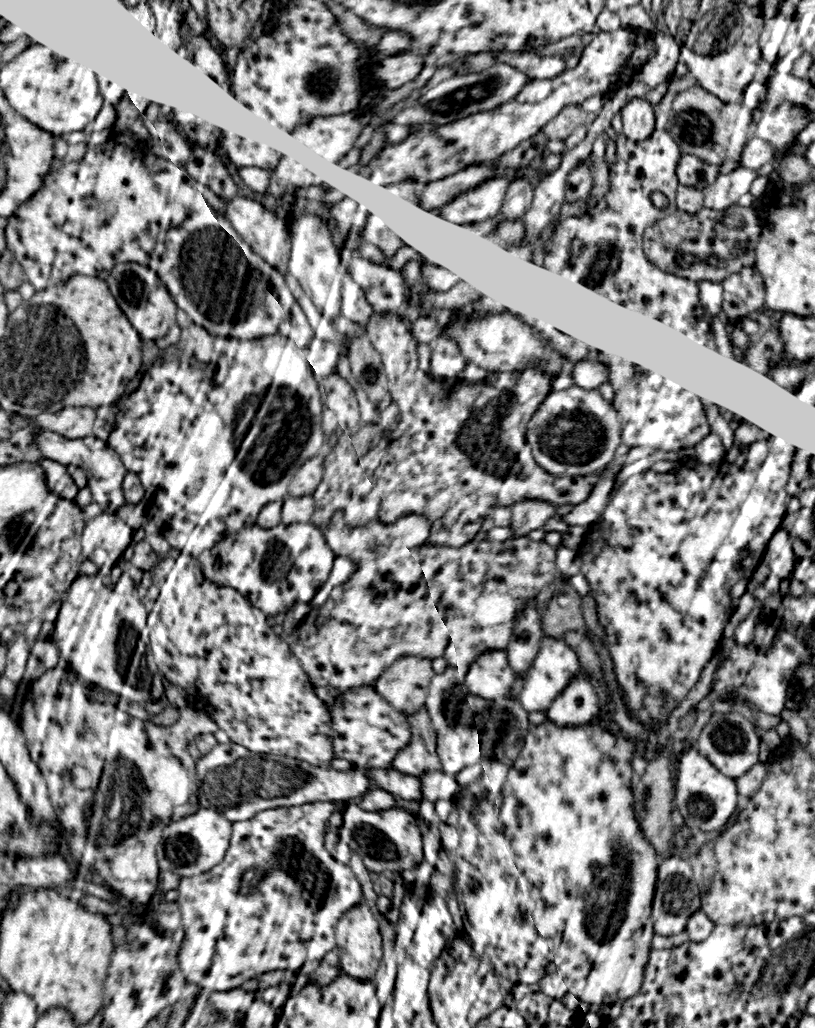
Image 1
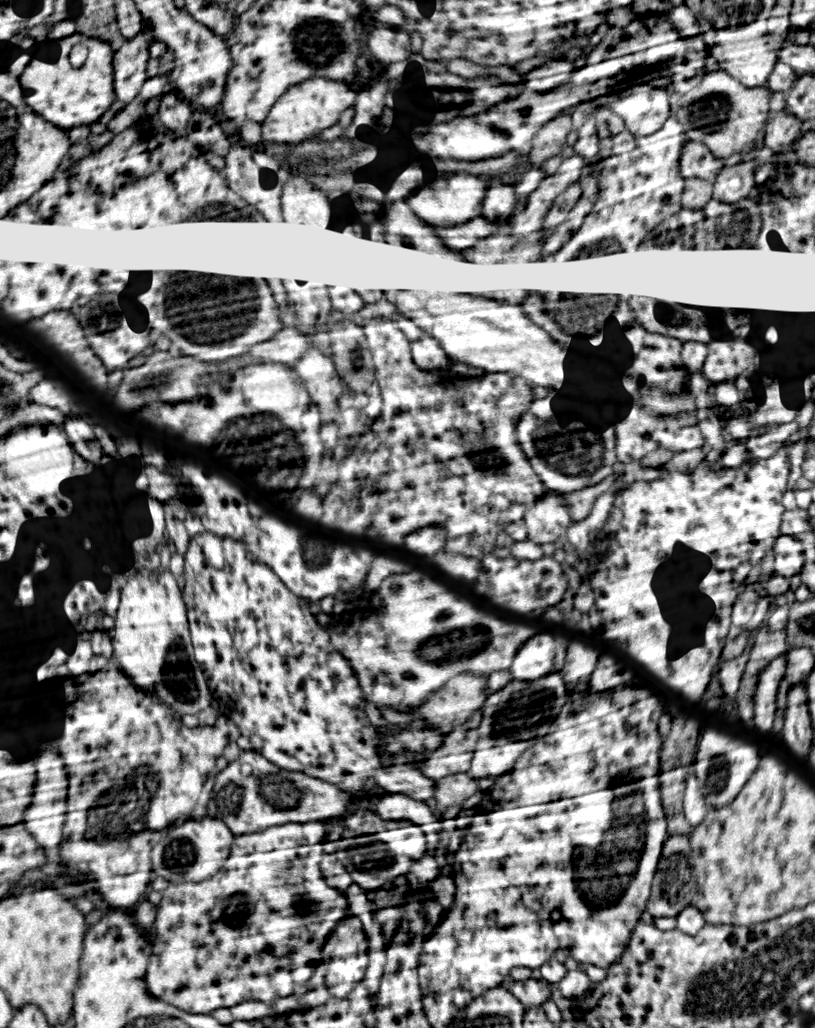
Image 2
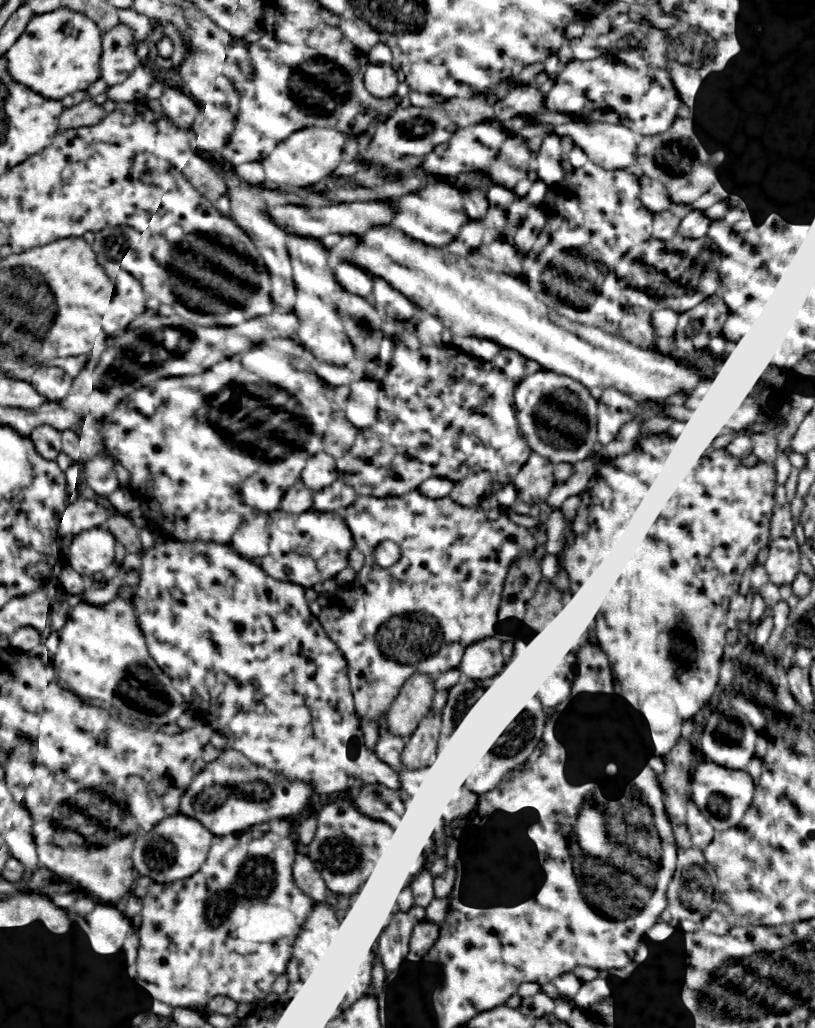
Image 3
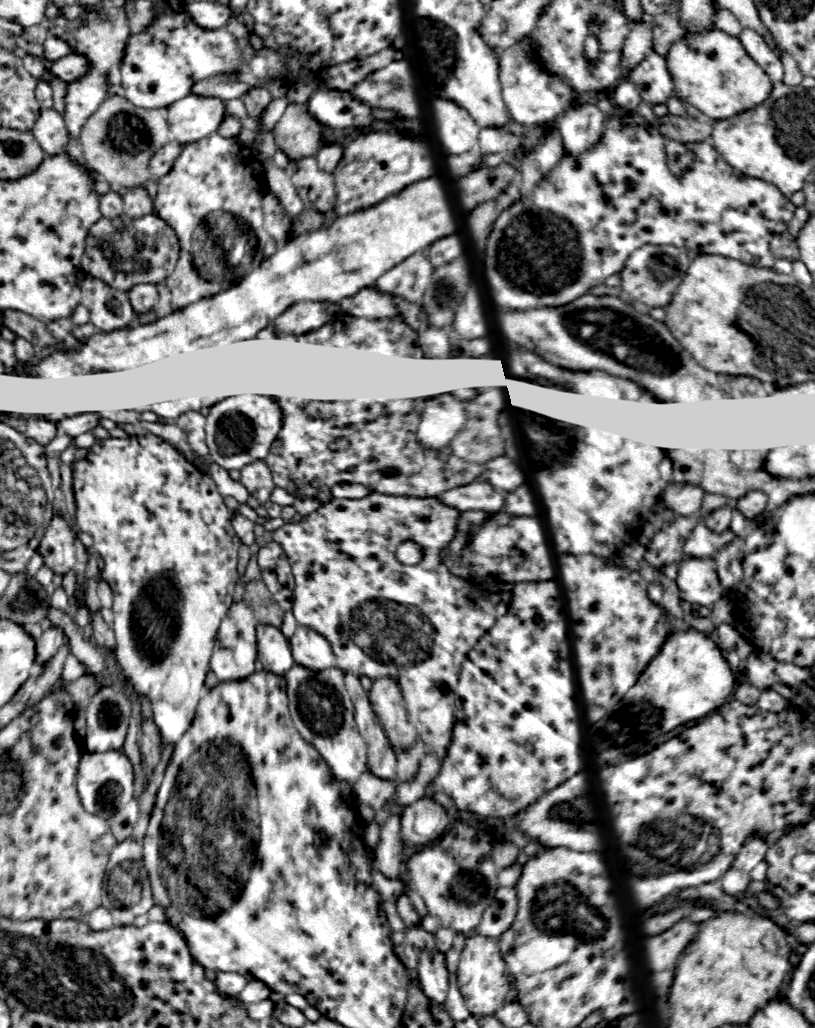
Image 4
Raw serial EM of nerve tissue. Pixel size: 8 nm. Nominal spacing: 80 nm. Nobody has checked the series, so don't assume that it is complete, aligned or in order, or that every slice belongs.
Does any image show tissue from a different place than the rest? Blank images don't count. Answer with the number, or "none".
none

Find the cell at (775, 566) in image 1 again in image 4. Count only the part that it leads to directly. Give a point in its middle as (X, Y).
(58, 553)

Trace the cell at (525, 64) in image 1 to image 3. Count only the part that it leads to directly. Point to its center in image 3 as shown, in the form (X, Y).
(528, 99)

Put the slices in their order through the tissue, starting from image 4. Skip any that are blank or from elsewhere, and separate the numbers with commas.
4, 3, 2, 1

